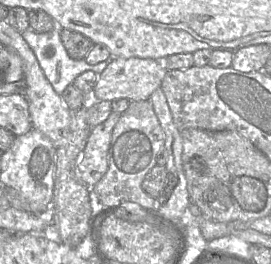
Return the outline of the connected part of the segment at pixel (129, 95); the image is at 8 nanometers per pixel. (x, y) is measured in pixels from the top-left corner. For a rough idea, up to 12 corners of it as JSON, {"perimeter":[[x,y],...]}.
{"perimeter":[[112,57],[94,100],[148,100],[167,69],[149,58]]}

